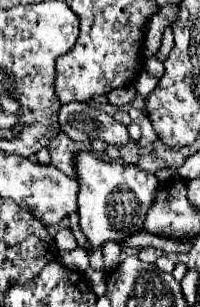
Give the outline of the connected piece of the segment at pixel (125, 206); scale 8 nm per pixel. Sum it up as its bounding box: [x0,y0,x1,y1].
[59,152,159,272]

